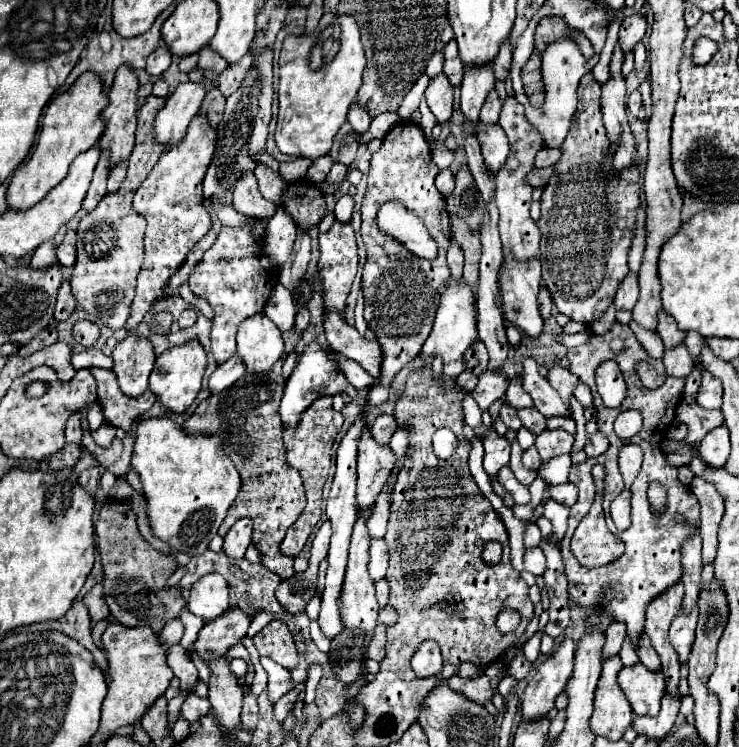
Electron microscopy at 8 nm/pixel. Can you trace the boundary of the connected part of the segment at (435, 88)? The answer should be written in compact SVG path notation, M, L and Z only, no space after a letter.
M440 73L438 77L434 77L426 89L426 101L430 111L434 113L436 121L448 121L452 115L452 85L450 81L444 77L444 73Z

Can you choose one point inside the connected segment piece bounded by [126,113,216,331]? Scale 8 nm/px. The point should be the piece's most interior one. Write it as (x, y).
(169, 199)

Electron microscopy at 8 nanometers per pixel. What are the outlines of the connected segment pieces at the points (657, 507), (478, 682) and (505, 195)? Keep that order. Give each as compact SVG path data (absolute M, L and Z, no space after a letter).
M652 483L648 489L648 499L654 511L662 511L664 509L664 489L660 489L660 485Z
M452 675L448 679L438 679L436 685L448 685L450 689L458 691L468 701L478 703L478 705L484 705L494 695L490 689L490 679L486 675L482 675L478 679L462 679L460 675Z
M508 97L502 113L500 113L500 127L506 131L510 139L510 155L508 161L502 165L496 177L496 205L500 211L500 237L502 237L502 255L508 257L512 255L516 261L530 261L538 257L540 251L540 229L536 223L530 219L530 197L532 197L532 187L524 181L528 171L534 167L534 155L540 145L540 135L532 129L532 125L524 117L524 107L514 99Z

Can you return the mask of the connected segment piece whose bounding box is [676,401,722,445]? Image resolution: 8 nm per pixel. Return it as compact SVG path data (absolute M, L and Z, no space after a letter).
M684 401L676 407L676 419L688 423L686 439L694 445L698 445L710 429L722 425L720 411L706 411L706 409L700 409L700 405L686 405Z

